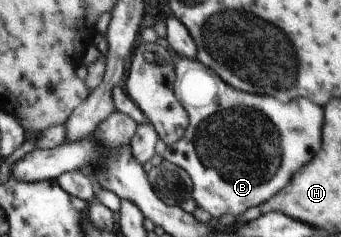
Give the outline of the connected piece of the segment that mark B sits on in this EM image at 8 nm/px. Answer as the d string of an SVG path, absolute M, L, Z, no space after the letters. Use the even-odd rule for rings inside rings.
M177 55L174 64L178 64L176 95L188 110L189 126L178 142L166 146L162 157L189 174L192 180L191 197L198 207L206 210L212 217L232 214L240 218L249 208L268 202L282 188L288 187L321 151L325 110L315 101L298 98L282 104L277 97L235 89L201 61Z

